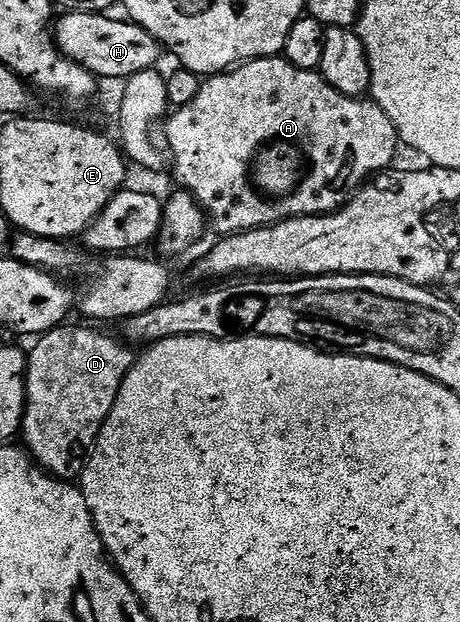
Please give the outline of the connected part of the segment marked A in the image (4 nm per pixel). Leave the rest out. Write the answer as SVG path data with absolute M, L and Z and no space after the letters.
M282 56L277 57L262 57L256 61L248 61L230 71L224 71L208 76L206 80L200 84L199 90L197 91L197 99L193 99L193 103L188 105L178 106L166 118L165 124L167 123L167 145L166 148L169 150L170 160L173 162L173 171L175 167L175 177L180 181L182 188L186 192L191 193L195 197L195 202L202 207L206 220L216 229L216 234L219 235L230 235L233 233L244 233L250 229L263 229L267 225L276 225L279 221L287 221L290 217L318 217L324 213L337 213L352 197L356 196L357 190L364 184L363 181L370 173L379 173L391 160L395 157L395 152L401 149L401 142L399 139L399 133L393 127L393 123L385 115L385 111L381 111L381 107L376 105L374 100L371 99L360 99L358 97L350 97L349 95L341 95L341 91L337 91L332 85L327 84L327 80L323 78L323 74L314 69L299 69L293 63L289 63Z

